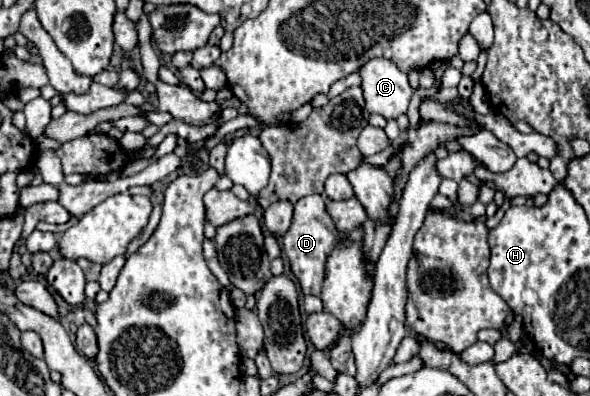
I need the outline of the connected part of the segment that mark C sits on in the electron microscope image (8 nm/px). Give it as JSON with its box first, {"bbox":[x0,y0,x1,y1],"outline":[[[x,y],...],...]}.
{"bbox":[360,61,412,119],"outline":[[[368,61],[368,65],[360,69],[360,77],[366,109],[370,113],[396,119],[408,111],[412,87],[408,85],[406,73],[392,65],[392,61]]]}

